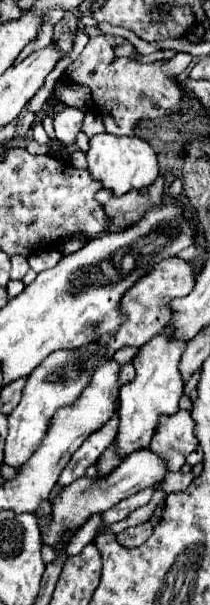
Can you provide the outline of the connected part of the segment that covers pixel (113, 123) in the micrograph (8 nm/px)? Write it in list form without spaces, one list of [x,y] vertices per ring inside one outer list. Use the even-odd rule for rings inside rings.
[[[91,36],[83,52],[65,70],[73,84],[85,84],[93,92],[93,104],[107,128],[115,136],[135,136],[141,120],[155,120],[181,110],[181,88],[177,76],[191,64],[191,54],[175,54],[169,60],[141,64],[133,58],[117,58],[105,36]]]

